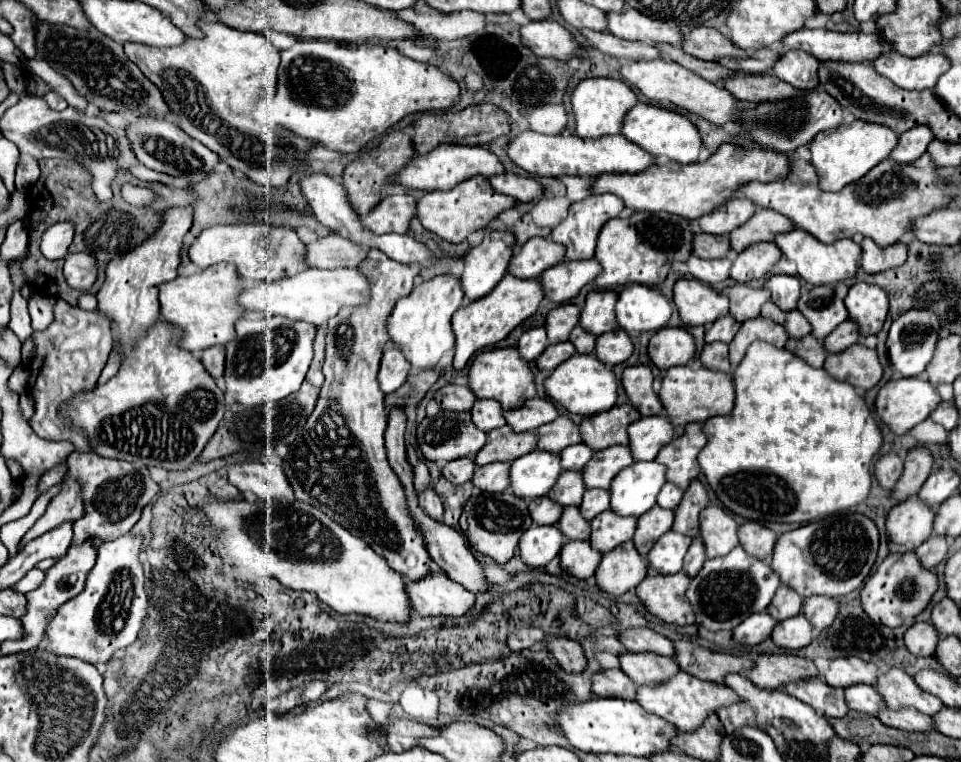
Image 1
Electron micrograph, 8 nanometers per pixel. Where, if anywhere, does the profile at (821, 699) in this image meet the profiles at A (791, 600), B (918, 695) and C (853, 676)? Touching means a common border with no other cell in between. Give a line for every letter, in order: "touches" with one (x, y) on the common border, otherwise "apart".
A: apart
B: apart
C: touches (830, 684)

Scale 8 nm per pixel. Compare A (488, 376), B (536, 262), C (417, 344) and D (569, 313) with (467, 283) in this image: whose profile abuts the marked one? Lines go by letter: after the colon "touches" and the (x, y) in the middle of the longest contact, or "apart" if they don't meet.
A: apart
B: touches (509, 260)
C: touches (461, 287)
D: apart

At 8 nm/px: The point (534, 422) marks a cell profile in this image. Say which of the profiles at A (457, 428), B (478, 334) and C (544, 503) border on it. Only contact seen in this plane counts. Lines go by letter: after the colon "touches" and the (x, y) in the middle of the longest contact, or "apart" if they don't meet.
A: apart
B: apart
C: apart

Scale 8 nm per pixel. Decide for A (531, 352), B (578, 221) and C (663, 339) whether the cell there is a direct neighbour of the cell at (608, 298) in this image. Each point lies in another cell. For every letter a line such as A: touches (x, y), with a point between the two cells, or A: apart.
A: apart
B: apart
C: apart

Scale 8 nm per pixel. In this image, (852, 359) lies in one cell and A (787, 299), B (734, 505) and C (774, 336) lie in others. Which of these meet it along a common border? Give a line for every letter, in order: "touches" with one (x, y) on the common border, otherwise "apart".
A: apart
B: touches (842, 380)
C: apart

